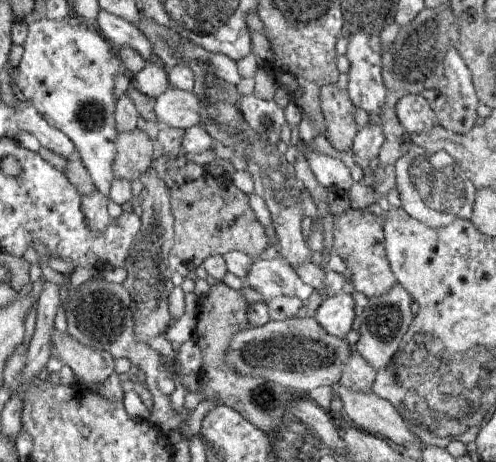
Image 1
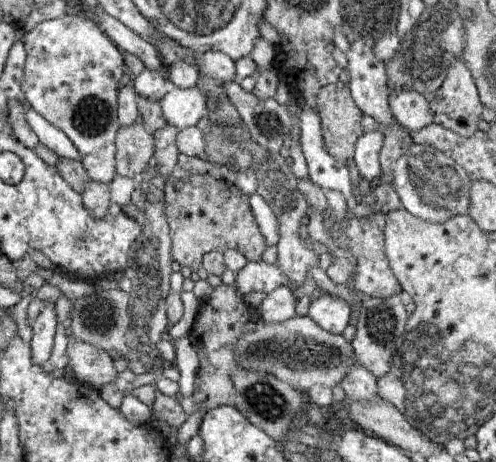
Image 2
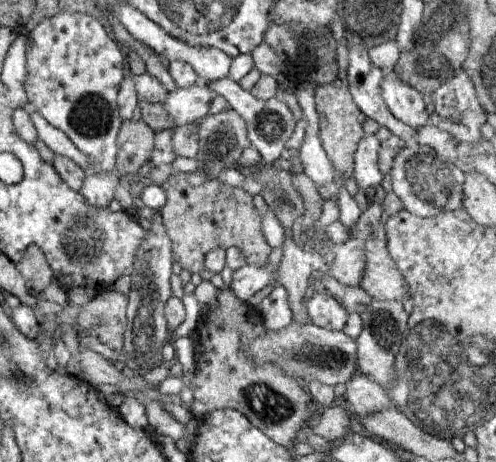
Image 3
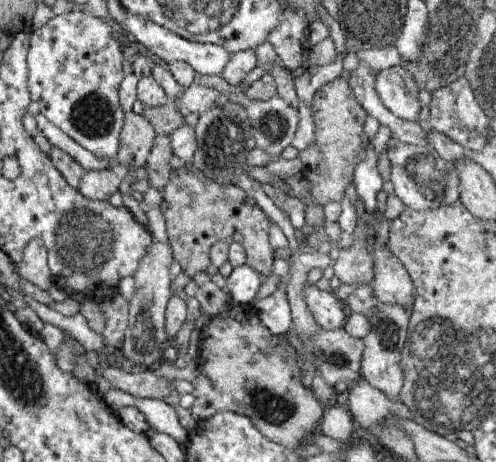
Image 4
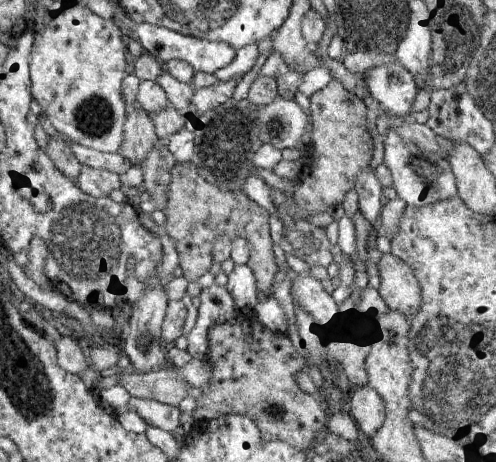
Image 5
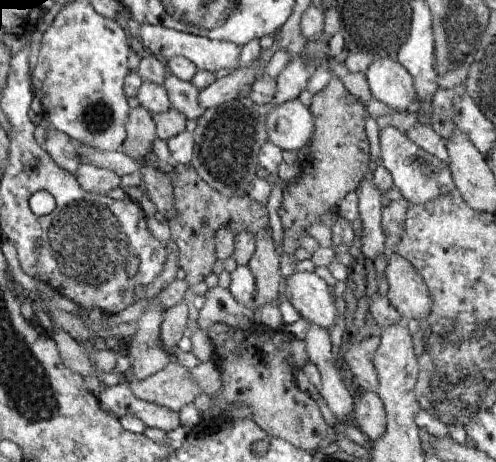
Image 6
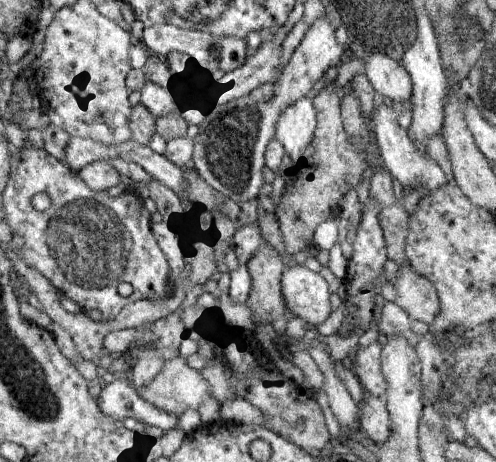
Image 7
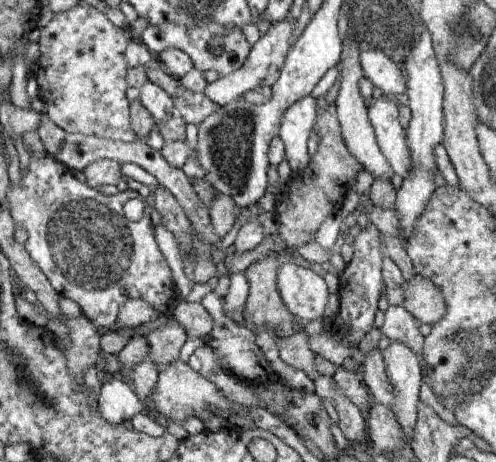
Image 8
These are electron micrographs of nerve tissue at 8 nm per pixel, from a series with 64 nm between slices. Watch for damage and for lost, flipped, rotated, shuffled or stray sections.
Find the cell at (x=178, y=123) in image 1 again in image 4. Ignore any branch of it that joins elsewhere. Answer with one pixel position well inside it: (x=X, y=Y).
(x=198, y=100)

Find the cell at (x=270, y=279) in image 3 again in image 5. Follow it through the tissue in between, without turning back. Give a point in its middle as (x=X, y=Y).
(x=242, y=284)

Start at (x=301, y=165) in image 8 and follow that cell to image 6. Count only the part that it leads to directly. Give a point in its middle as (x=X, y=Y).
(x=290, y=126)

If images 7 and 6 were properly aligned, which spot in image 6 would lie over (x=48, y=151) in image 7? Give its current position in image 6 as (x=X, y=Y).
(x=48, y=151)

